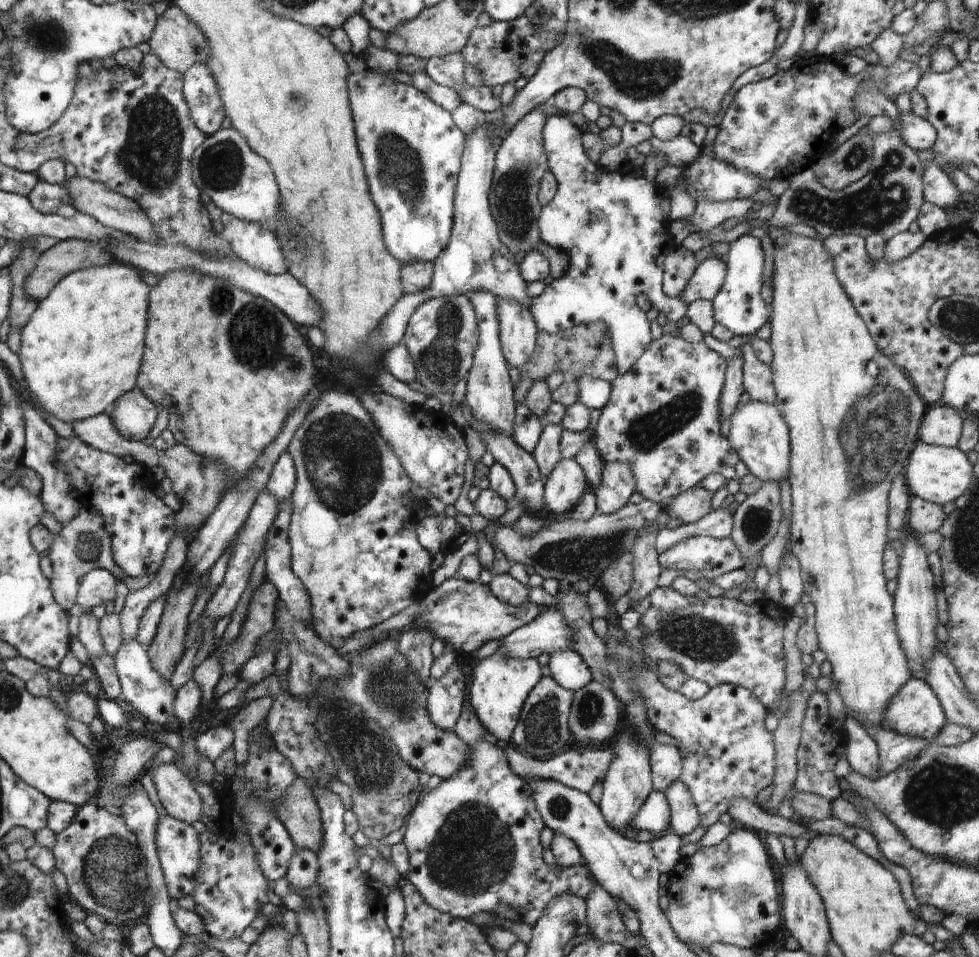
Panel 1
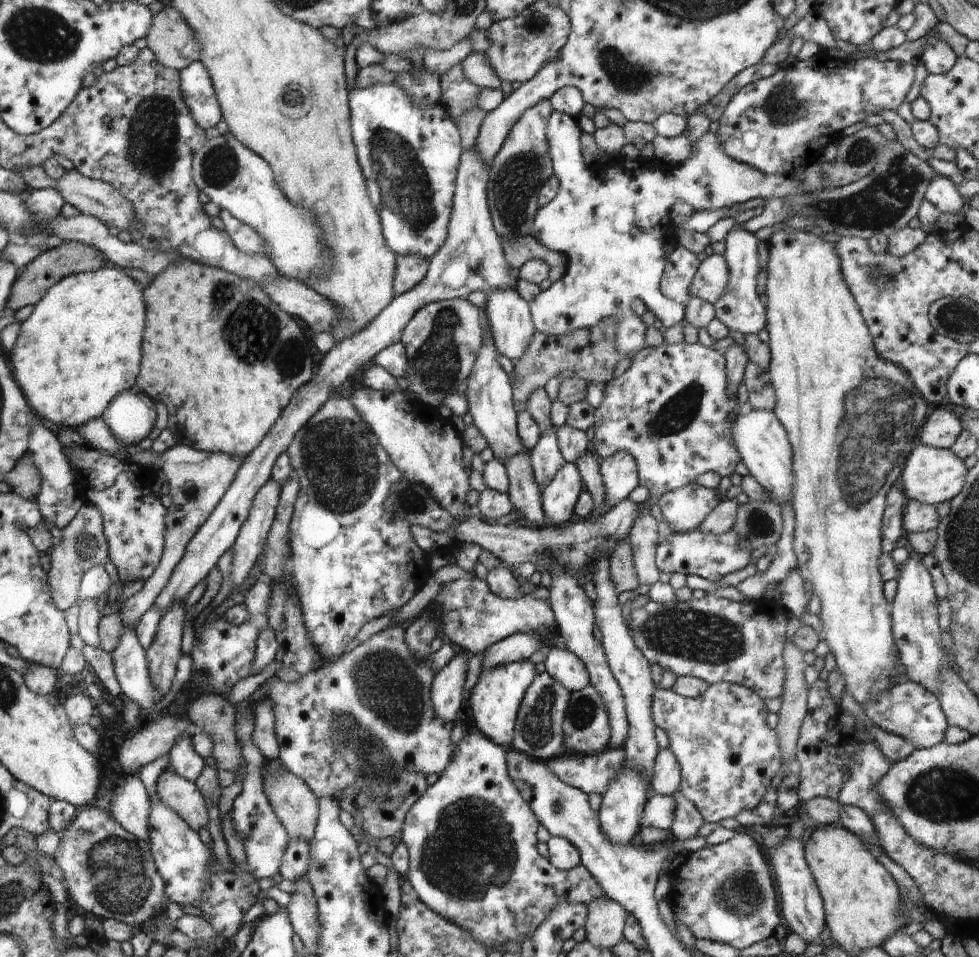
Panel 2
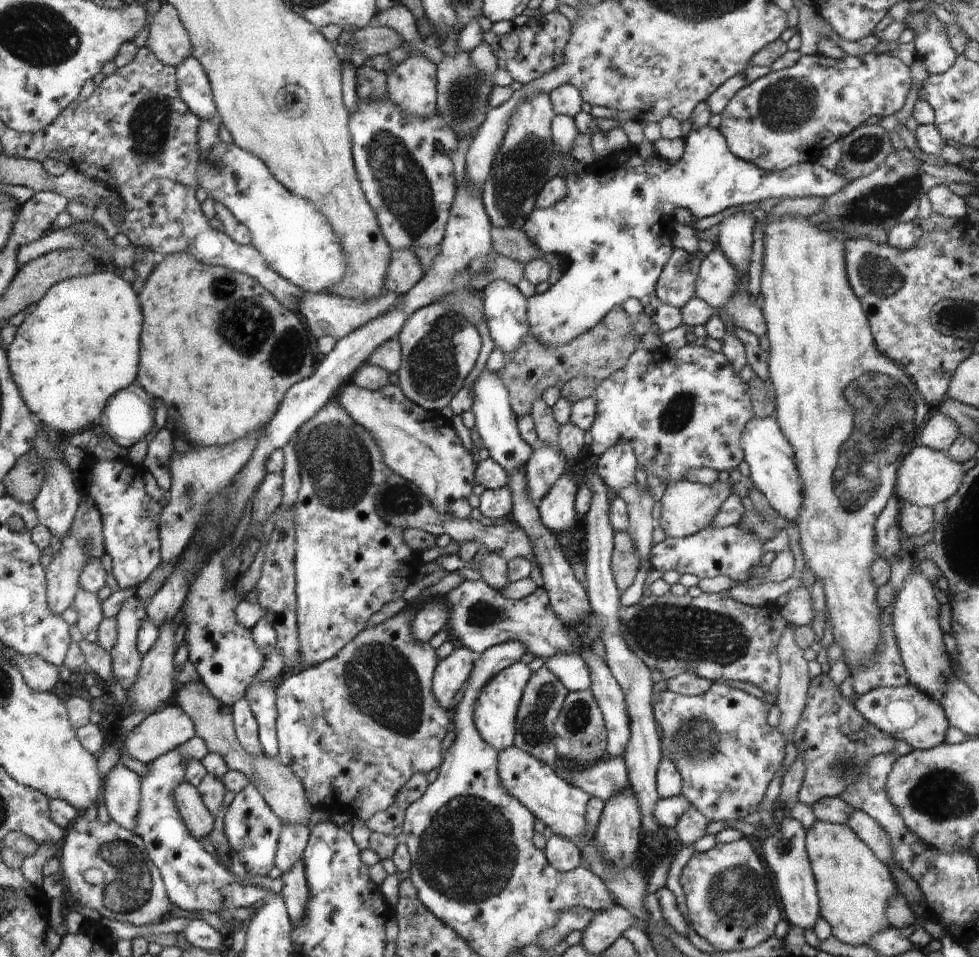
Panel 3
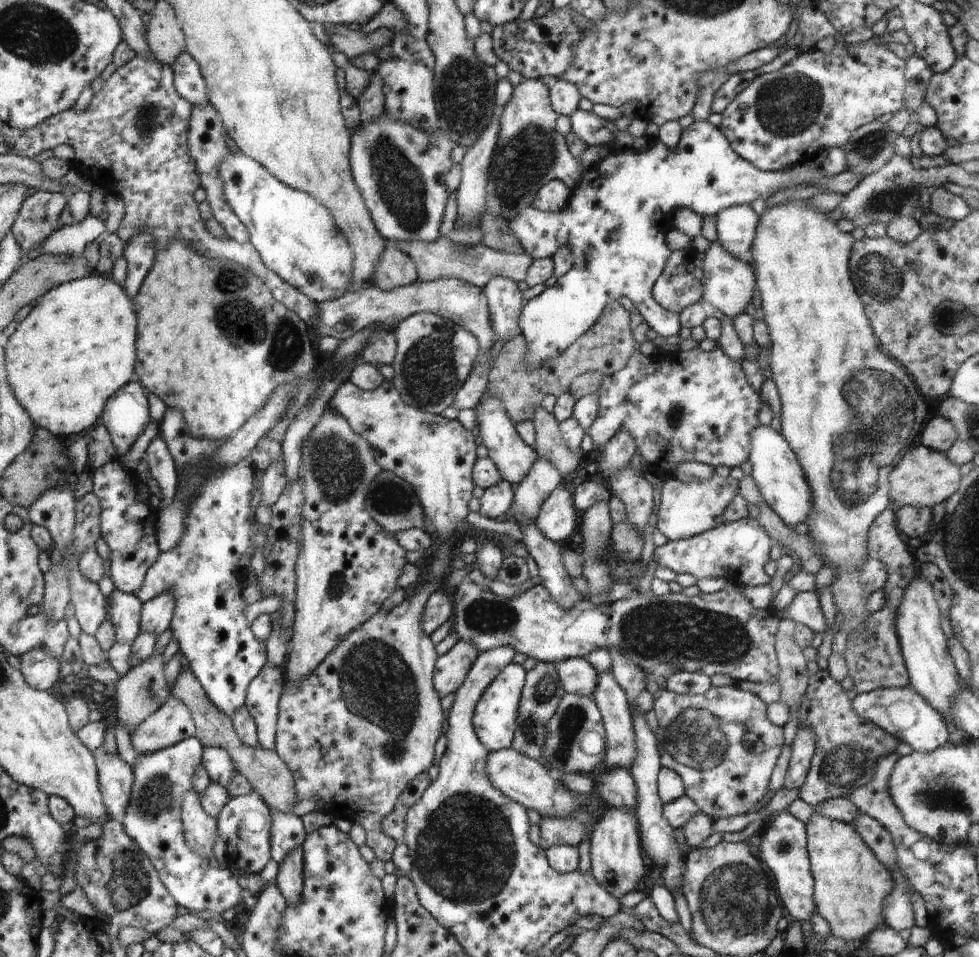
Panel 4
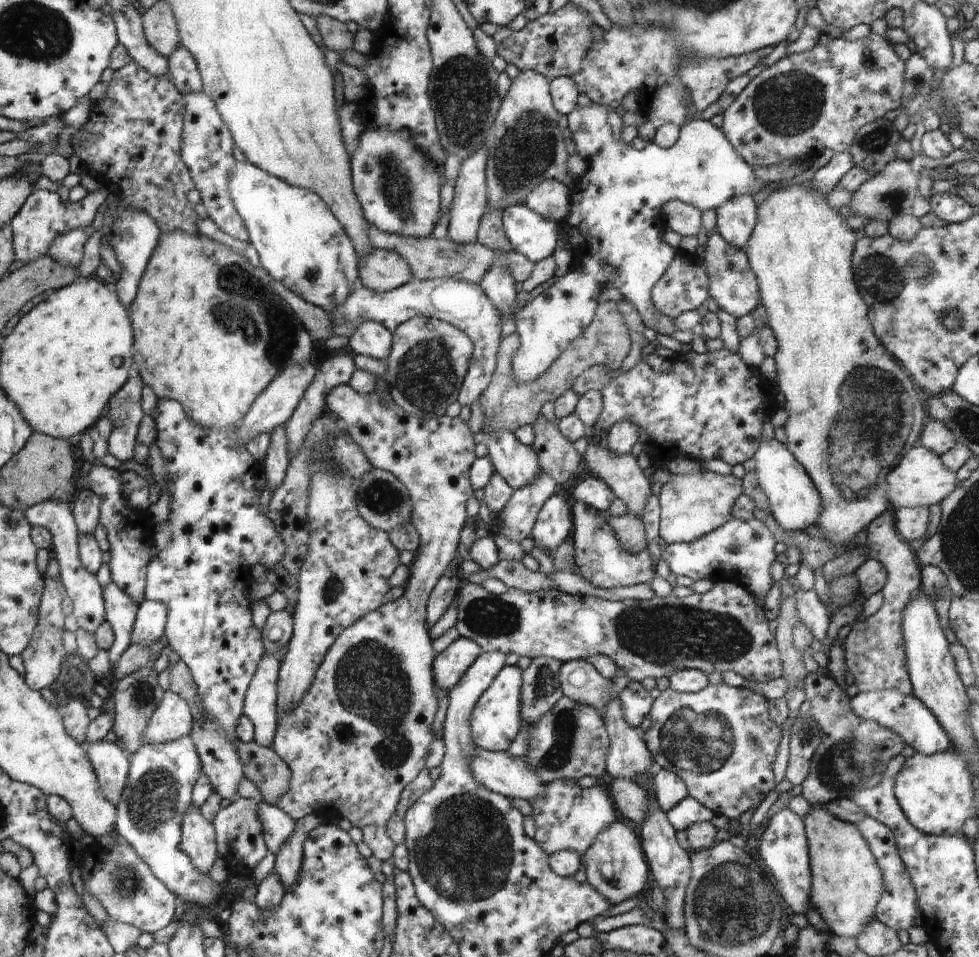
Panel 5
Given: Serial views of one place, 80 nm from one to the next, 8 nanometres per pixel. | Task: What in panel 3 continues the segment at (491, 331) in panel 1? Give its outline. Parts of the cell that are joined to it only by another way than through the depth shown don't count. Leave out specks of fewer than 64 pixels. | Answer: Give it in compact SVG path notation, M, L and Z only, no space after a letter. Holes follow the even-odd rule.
M485 369L471 387L475 428L480 433L483 447L490 453L490 459L502 466L507 474L525 468L534 454L534 448L528 445L519 433L518 418L511 408L511 394L508 393L503 378L499 373Z

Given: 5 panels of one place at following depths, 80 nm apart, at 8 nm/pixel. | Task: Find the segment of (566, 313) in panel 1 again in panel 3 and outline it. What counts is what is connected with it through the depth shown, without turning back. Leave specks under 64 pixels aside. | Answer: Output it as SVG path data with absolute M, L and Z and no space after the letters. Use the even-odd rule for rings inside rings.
M581 110L574 118L565 115L556 115L551 124L551 138L555 141L556 152L560 154L560 170L558 177L566 184L566 196L548 208L535 209L530 212L528 222L523 231L529 240L538 246L544 253L564 255L568 261L562 277L544 294L536 294L527 299L527 316L530 334L538 337L547 346L567 346L584 332L589 332L596 324L607 318L614 309L622 307L624 301L636 298L642 303L644 312L657 324L660 333L678 328L683 322L681 310L666 304L656 295L656 284L671 259L674 250L670 234L670 220L674 208L687 208L696 220L708 218L727 208L734 208L740 204L750 204L768 200L769 198L792 199L802 197L833 196L847 187L848 180L838 176L834 171L828 171L818 162L804 162L789 167L784 172L764 172L750 161L740 160L731 152L727 140L718 129L710 126L694 130L686 136L684 156L670 164L666 160L654 155L648 160L639 156L634 149L621 155L607 158L606 171L599 174L578 173L572 156L572 148L579 134L594 135L600 132L597 118Z

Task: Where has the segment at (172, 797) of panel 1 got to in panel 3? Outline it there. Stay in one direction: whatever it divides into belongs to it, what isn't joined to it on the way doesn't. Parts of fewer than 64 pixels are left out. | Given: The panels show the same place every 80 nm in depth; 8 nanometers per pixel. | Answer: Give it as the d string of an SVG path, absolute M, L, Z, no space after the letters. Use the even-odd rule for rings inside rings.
M186 782L180 784L175 791L174 804L196 840L201 841L212 832L214 818L203 804L202 794L194 785Z

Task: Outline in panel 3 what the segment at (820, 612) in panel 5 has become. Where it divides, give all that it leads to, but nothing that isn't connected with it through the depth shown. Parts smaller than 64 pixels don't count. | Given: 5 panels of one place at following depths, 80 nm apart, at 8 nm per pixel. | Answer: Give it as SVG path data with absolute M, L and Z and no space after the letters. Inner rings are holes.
M796 586L787 593L788 601L781 608L781 616L784 616L789 625L811 625L815 618L821 615L815 613L812 607L810 590L803 586Z

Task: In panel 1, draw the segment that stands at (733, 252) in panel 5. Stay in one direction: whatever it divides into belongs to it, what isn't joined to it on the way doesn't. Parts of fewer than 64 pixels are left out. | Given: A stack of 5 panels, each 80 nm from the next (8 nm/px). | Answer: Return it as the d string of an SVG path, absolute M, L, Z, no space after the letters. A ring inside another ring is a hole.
M709 254L701 255L699 266L688 280L680 298L687 305L698 299L712 301L723 286L726 272L724 259Z

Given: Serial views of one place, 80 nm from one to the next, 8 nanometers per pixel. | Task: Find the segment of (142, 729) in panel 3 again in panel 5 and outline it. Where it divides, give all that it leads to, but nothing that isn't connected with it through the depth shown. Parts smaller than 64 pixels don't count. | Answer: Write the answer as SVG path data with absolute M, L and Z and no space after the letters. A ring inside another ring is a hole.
M168 690L148 726L147 744L174 742L178 738L189 736L192 726L194 722L188 704L178 694Z

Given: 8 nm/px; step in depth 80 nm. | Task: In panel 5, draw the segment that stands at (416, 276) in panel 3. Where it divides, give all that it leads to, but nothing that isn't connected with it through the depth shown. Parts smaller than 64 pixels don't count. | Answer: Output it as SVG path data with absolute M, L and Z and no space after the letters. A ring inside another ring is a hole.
M375 249L359 266L359 284L375 292L395 290L409 282L412 270L408 262L396 252Z

